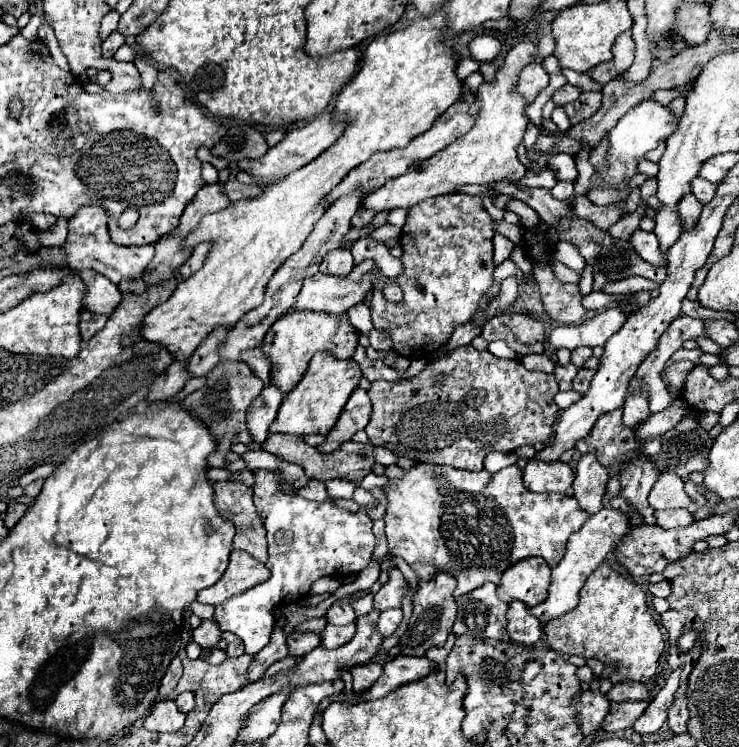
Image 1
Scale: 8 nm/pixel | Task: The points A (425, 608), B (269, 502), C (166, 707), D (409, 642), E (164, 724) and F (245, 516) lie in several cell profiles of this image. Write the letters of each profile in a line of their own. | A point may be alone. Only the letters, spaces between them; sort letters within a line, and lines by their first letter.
A D
B
C E
F

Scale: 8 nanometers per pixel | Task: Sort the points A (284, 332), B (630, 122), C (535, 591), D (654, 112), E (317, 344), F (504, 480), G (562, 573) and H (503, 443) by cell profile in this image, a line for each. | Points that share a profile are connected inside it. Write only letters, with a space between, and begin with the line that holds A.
A E
B D
C
F
G
H

